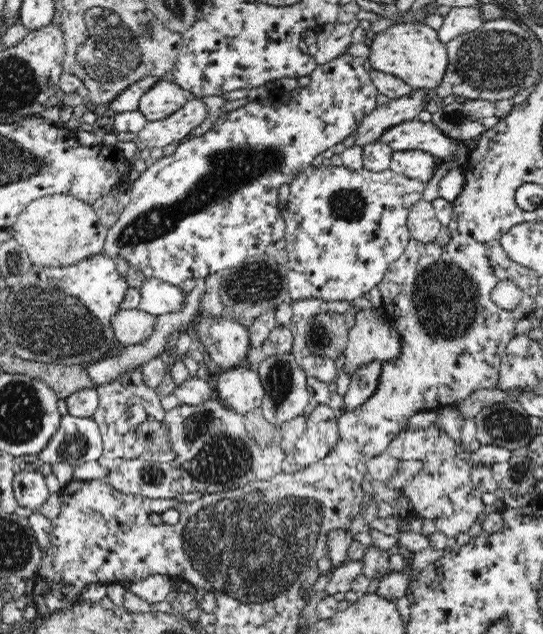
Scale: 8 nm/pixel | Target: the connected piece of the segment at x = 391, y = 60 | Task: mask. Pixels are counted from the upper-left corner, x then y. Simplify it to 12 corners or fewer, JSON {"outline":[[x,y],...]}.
{"outline":[[402,21],[375,34],[374,70],[415,91],[438,86],[448,62],[436,30]]}

